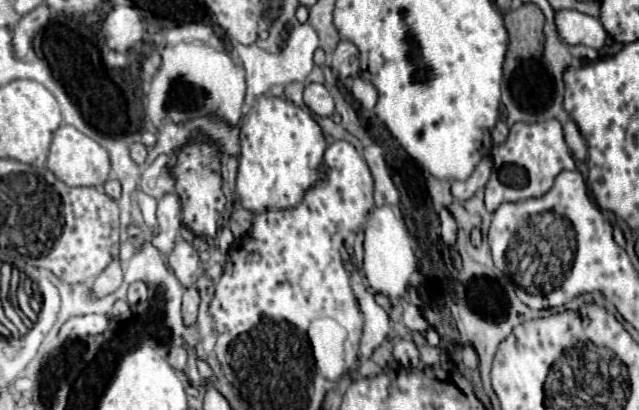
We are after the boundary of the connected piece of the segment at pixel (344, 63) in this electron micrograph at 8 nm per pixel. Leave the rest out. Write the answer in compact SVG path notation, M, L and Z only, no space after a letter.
M343 39L337 45L337 51L333 55L333 69L339 73L341 79L357 77L357 73L359 73L359 51L351 41Z

